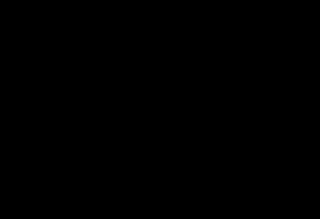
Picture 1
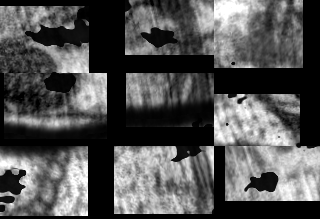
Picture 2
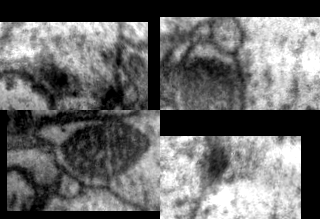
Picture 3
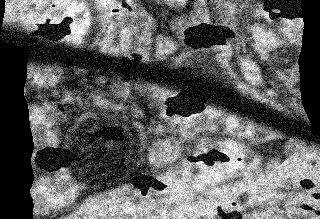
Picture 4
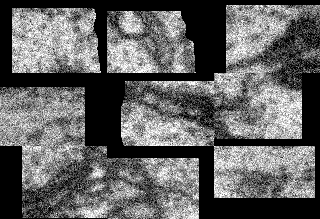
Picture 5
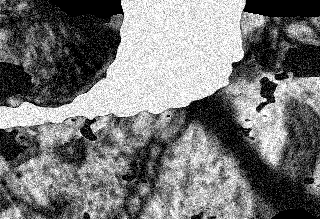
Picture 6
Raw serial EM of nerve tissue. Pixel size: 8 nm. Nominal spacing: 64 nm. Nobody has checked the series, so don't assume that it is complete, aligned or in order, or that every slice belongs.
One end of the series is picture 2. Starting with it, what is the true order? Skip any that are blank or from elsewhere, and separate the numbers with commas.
2, 6, 5, 3, 4

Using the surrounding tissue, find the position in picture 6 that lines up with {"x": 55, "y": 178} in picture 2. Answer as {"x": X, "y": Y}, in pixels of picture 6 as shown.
{"x": 141, "y": 196}

